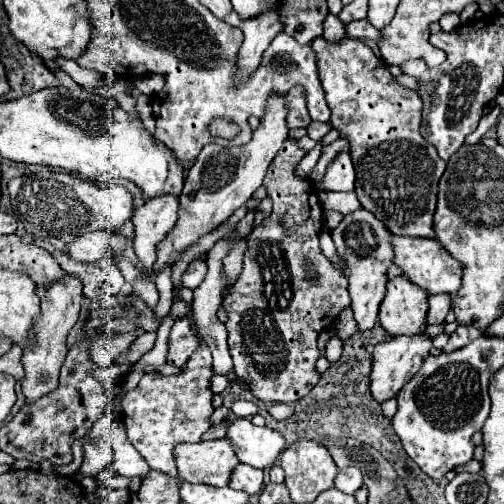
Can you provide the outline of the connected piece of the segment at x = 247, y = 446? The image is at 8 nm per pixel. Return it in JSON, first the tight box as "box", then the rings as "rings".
{"box":[226,418,284,468],"rings":[[[236,418],[226,428],[226,436],[242,464],[272,468],[284,450],[284,438],[268,426],[254,426],[248,418]]]}

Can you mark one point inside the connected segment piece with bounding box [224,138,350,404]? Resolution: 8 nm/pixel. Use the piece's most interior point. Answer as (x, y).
(275, 315)

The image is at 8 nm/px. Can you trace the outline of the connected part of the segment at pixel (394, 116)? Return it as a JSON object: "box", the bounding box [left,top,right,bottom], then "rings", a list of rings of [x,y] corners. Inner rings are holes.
{"box":[312,38,446,238],"rings":[[[318,38],[314,40],[312,48],[318,54],[320,82],[326,92],[326,102],[332,110],[330,124],[340,132],[340,138],[346,138],[350,142],[350,156],[356,170],[354,190],[362,208],[372,212],[396,236],[436,238],[432,218],[436,210],[438,180],[446,168],[446,162],[442,162],[436,148],[420,136],[420,96],[392,82],[392,74],[386,68],[378,66],[380,58],[376,58],[374,52],[360,40],[346,38],[340,44],[326,44],[324,38]]]}

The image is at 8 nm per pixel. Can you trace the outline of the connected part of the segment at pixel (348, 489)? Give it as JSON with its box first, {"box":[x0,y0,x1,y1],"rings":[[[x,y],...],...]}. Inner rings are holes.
{"box":[334,468,362,494],"rings":[[[342,468],[338,470],[336,478],[334,478],[334,488],[344,492],[344,494],[354,494],[358,488],[362,486],[362,474],[358,472],[358,468]]]}

